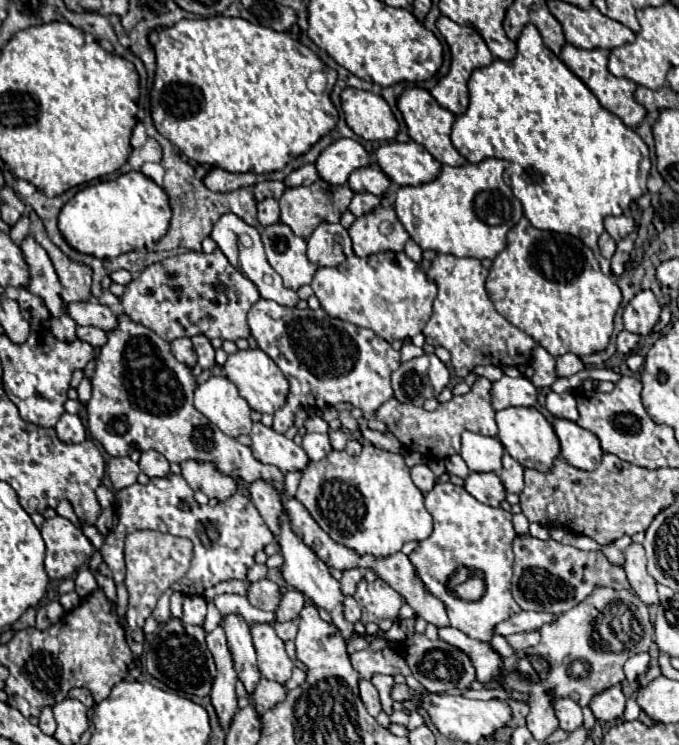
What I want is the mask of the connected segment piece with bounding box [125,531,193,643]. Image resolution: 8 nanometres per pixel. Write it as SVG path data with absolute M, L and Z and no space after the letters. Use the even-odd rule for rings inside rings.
M135 531L125 541L125 563L127 563L127 577L125 587L129 591L129 609L127 609L127 625L133 629L135 641L143 643L143 623L155 609L157 599L165 589L169 589L175 581L179 581L191 563L193 557L193 543L183 537L163 535L157 531Z

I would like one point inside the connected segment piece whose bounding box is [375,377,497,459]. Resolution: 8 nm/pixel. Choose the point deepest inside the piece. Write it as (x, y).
(435, 434)

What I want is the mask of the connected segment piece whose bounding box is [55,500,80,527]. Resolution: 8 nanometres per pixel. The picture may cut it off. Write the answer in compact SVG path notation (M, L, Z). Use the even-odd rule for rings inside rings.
M67 500L61 501L55 510L58 515L69 519L72 523L76 524L76 522L78 522L79 527L80 521L75 515L72 505Z

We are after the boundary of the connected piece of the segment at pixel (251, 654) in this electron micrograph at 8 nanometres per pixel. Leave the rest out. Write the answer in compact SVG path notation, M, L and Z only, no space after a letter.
M239 615L223 617L223 625L225 625L229 649L233 653L235 671L237 671L241 683L245 685L249 699L253 699L253 691L257 687L257 681L261 679L261 673L257 669L257 655L255 655L255 647L251 643L249 625Z

